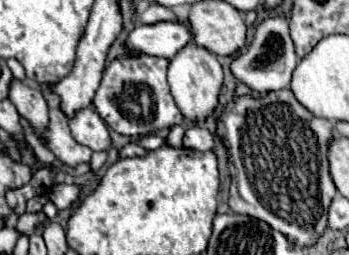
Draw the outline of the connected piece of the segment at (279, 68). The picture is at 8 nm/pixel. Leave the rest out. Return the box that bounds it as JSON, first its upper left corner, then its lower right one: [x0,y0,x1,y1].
[231,16,299,92]

